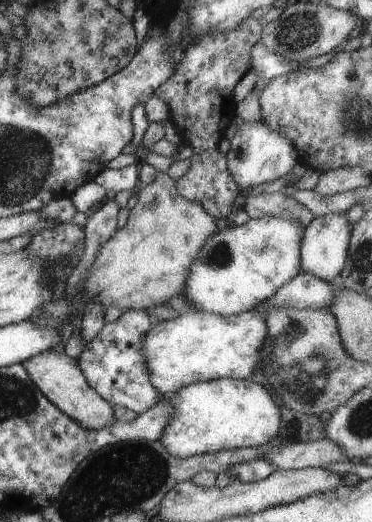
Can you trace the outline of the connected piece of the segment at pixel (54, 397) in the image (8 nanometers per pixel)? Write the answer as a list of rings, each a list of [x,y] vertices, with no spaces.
[[[47,349],[30,356],[21,364],[43,396],[83,428],[88,431],[97,430],[116,421],[113,416],[113,407],[87,384],[77,359],[64,353],[56,355],[51,349]]]

